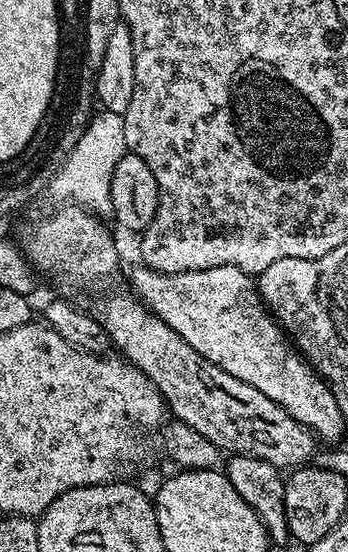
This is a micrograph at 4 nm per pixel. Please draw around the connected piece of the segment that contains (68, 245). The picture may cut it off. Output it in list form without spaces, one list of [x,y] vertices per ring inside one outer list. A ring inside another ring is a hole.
[[[63,205],[32,235],[21,242],[21,251],[32,268],[55,275],[59,287],[87,294],[86,306],[111,338],[114,350],[149,377],[163,395],[168,412],[189,429],[209,437],[220,452],[261,458],[280,469],[298,469],[310,464],[317,454],[317,440],[277,401],[269,401],[261,389],[237,381],[213,361],[205,361],[185,337],[173,333],[161,317],[148,309],[143,300],[119,280],[119,247],[100,216],[78,205]]]

